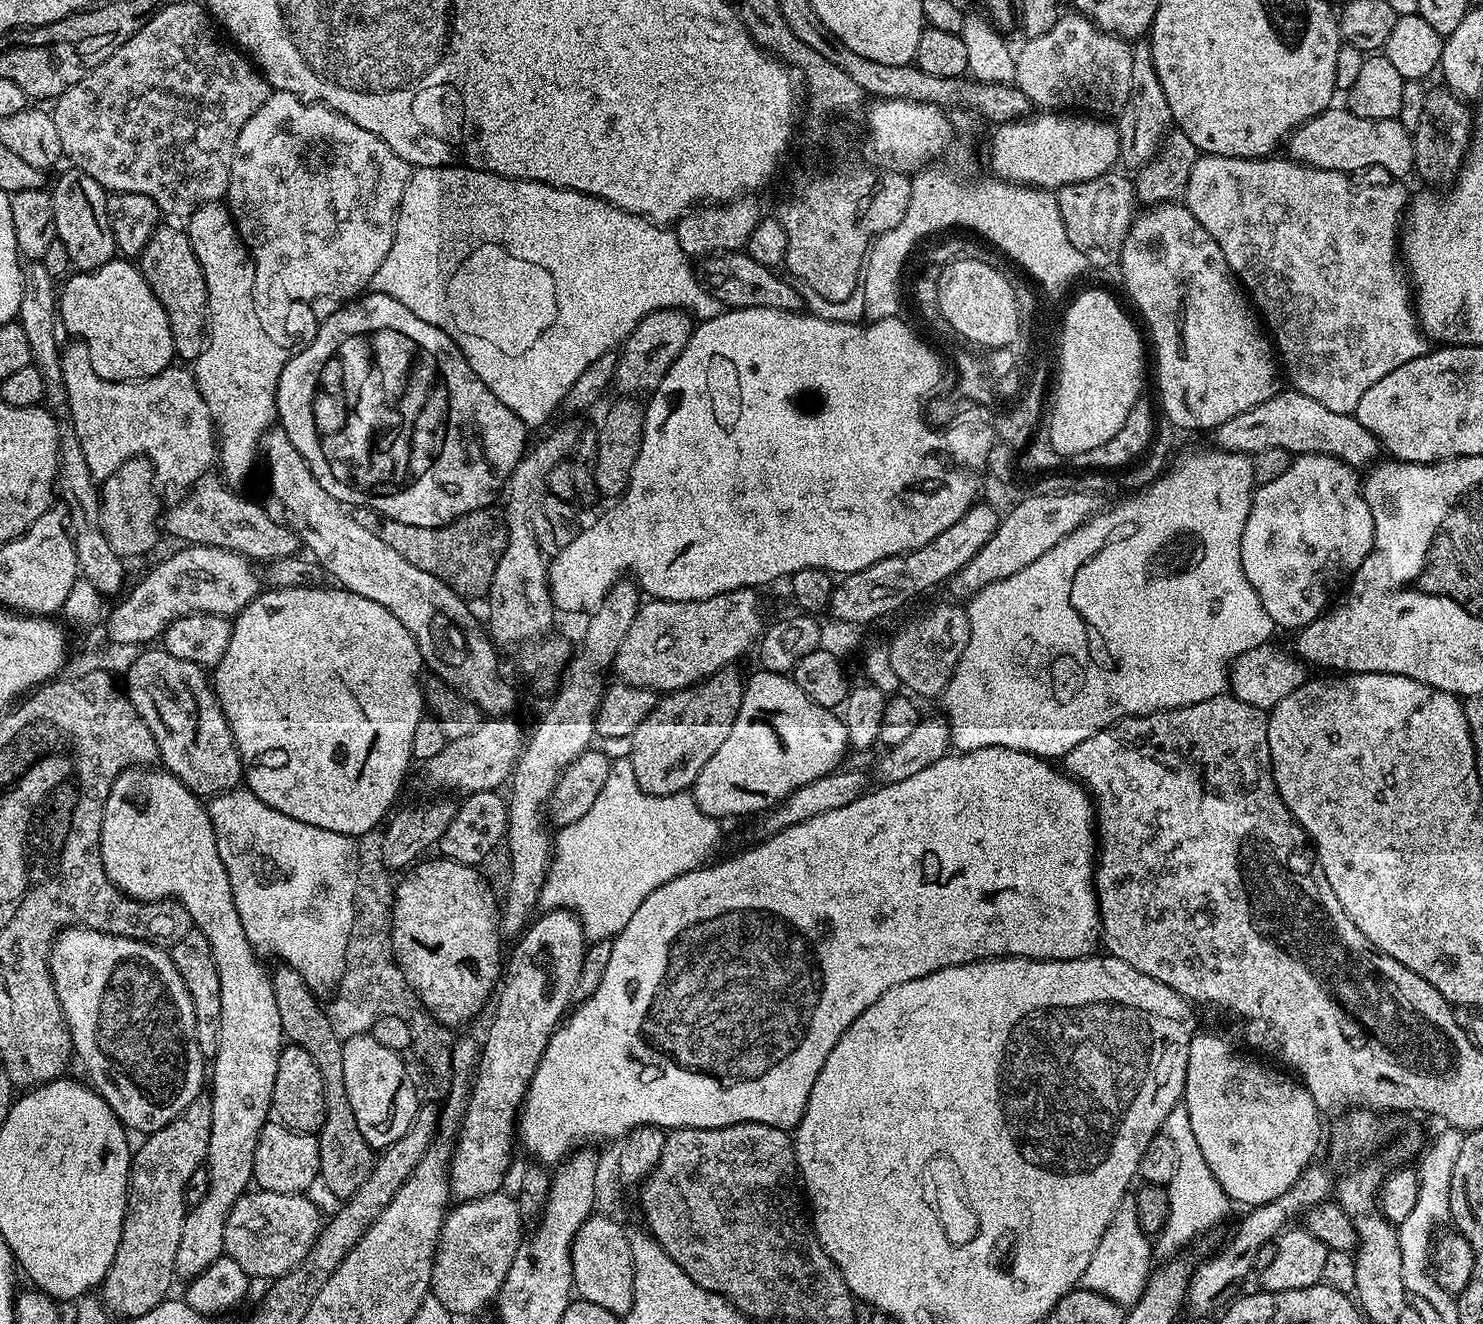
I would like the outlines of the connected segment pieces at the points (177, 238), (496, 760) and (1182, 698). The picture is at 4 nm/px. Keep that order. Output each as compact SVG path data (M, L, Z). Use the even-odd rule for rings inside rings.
M157 227L150 242L146 242L138 257L138 267L150 290L166 310L176 356L188 360L184 362L194 362L202 354L206 343L204 331L208 324L208 291L202 266L190 246L187 231L164 227Z
M511 715L488 718L474 734L449 740L446 750L441 750L423 765L429 786L449 788L452 792L460 792L459 794L503 789L503 784L505 787L509 783L526 743L526 732L520 729L518 721L512 719Z
M1209 446L1201 452L1192 452L1178 460L1155 483L1129 495L1132 497L1122 501L1117 508L1112 508L1109 512L1097 512L1081 528L1062 538L1058 546L1046 550L1046 554L1042 554L1038 562L1030 562L1030 566L1018 570L1018 574L1010 574L1010 578L1002 578L986 586L967 601L970 642L966 642L966 650L942 693L943 715L948 721L952 748L956 752L973 752L990 746L1002 746L1035 756L1062 758L1070 750L1074 750L1078 742L1086 742L1086 738L1128 716L1165 712L1171 708L1190 706L1194 702L1206 702L1206 698L1225 695L1234 661L1246 654L1246 650L1254 650L1273 639L1272 619L1270 614L1266 614L1266 606L1262 606L1262 598L1258 598L1254 586L1246 582L1240 553L1242 530L1246 526L1252 494L1257 487L1253 457L1243 452L1226 452Z

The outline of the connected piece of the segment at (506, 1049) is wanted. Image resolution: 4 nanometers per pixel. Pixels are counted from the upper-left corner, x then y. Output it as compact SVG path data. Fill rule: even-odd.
M548 910L540 915L524 929L515 941L512 957L507 957L506 971L495 997L496 1013L488 1037L482 1040L480 1062L470 1084L468 1109L452 1149L450 1192L460 1202L501 1191L500 1183L512 1164L512 1140L514 1144L518 1136L518 1117L528 1084L534 1070L538 1070L538 1062L542 1062L550 1038L565 1019L572 996L577 995L586 947L584 927L567 910Z

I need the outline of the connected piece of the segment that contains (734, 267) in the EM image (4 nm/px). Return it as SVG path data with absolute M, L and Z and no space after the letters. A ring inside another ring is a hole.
M747 251L726 252L699 261L695 269L700 285L725 309L734 308L773 308L783 312L799 312L805 307L795 283L787 284L779 271L754 262Z

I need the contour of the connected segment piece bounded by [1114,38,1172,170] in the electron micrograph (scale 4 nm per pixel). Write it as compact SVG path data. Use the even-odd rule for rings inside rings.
M1141 38L1131 45L1133 62L1131 63L1132 85L1126 104L1115 117L1118 130L1119 163L1125 169L1139 170L1146 162L1150 162L1160 151L1160 143L1170 131L1172 115L1170 102L1166 102L1166 94L1162 94L1162 86L1158 82L1156 72L1152 68L1152 45Z

